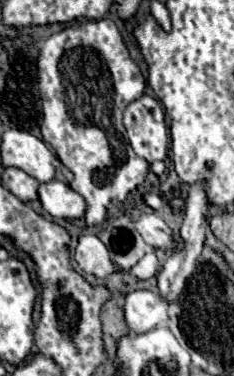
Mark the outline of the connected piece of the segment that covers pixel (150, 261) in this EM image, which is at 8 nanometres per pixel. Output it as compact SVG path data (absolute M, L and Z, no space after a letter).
M149 253L129 271L129 275L137 277L137 279L151 279L157 275L157 269L159 269L159 261L157 261L155 253Z

